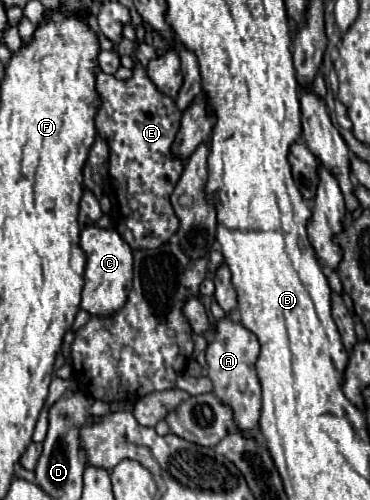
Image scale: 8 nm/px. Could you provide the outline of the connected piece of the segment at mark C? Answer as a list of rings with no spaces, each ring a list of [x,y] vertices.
[[[96,225],[86,227],[80,233],[80,247],[86,253],[86,283],[82,289],[80,309],[96,317],[110,317],[124,307],[132,287],[132,249],[114,229],[100,229]]]

